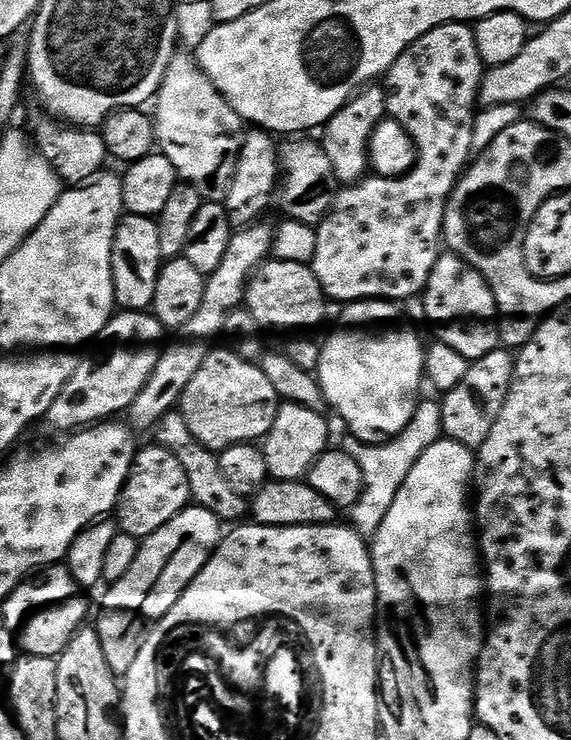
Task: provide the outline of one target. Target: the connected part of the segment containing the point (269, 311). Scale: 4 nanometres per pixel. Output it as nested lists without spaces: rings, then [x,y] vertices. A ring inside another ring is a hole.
[[[269,258],[252,274],[246,285],[244,304],[248,313],[261,329],[268,328],[316,328],[325,323],[324,288],[312,273],[311,267],[298,262],[282,262]]]

